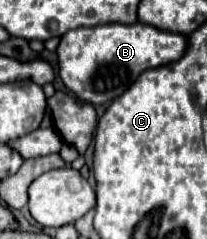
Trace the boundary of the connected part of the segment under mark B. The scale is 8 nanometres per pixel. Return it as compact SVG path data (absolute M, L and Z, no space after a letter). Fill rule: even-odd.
M103 24L93 28L75 28L61 36L57 46L57 64L63 84L87 104L105 104L123 94L135 78L149 68L165 66L183 56L187 38L183 34L163 32L149 24Z

